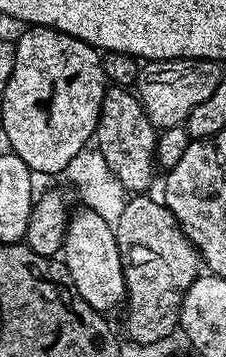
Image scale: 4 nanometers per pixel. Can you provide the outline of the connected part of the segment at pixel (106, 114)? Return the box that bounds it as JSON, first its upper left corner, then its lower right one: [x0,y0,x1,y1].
[94,85,157,195]

